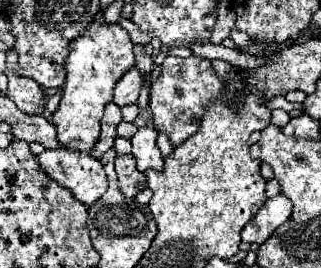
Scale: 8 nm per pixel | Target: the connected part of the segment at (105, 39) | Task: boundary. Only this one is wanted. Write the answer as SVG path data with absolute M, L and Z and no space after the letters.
M94 19L90 29L82 31L82 35L72 41L70 53L66 57L66 83L62 89L62 101L52 117L60 147L92 153L100 135L104 105L110 101L114 85L135 65L132 47L134 43L120 25L102 25L98 19Z

